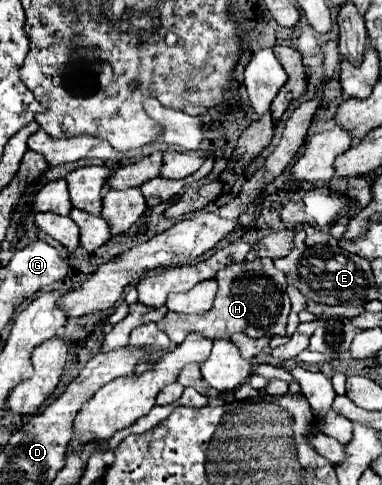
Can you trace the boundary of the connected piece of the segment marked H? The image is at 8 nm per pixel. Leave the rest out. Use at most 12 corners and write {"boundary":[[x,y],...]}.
{"boundary":[[272,259],[232,263],[200,315],[158,325],[180,345],[286,335],[286,277]]}

